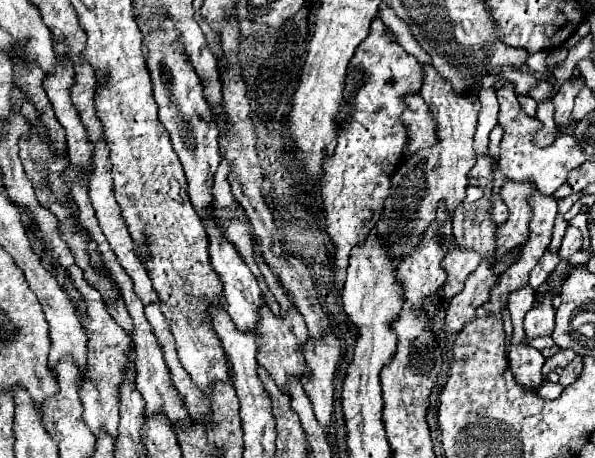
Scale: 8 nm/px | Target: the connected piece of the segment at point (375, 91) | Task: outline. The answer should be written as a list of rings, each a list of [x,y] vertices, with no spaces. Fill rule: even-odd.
[[[375,18],[371,34],[355,52],[349,70],[361,68],[369,74],[367,82],[355,94],[351,106],[353,114],[343,124],[337,136],[337,148],[333,156],[323,158],[323,210],[327,222],[327,234],[335,246],[335,286],[343,288],[345,270],[351,250],[363,244],[379,220],[383,202],[389,194],[391,176],[403,160],[403,146],[407,132],[403,130],[401,114],[407,108],[403,104],[405,94],[417,94],[423,84],[421,64],[407,54],[397,42],[387,38],[387,28],[381,18]]]

